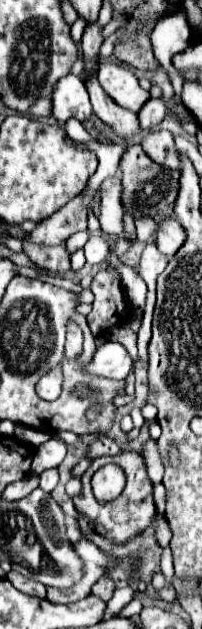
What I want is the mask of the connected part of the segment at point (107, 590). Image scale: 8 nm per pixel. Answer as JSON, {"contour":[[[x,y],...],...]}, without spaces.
{"contour":[[[104,573],[104,575],[96,581],[96,585],[94,585],[94,589],[92,589],[92,591],[94,591],[102,601],[108,601],[108,599],[112,597],[114,589],[116,589],[114,579],[112,579],[108,573]]]}

